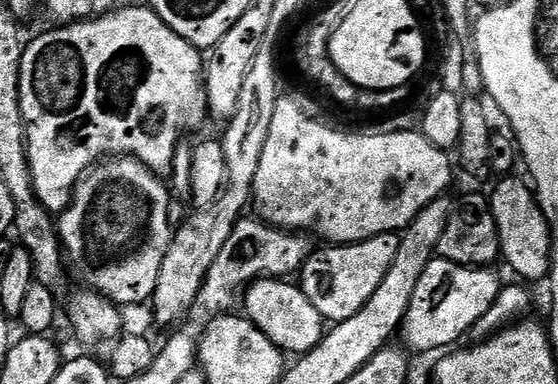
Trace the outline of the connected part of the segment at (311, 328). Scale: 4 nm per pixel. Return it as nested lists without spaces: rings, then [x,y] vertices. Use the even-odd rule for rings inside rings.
[[[258,278],[248,287],[245,294],[244,317],[255,323],[275,344],[289,356],[304,356],[319,344],[325,335],[327,323],[321,317],[319,308],[307,300],[300,285],[279,278]],[[293,354],[293,355],[292,355]]]

